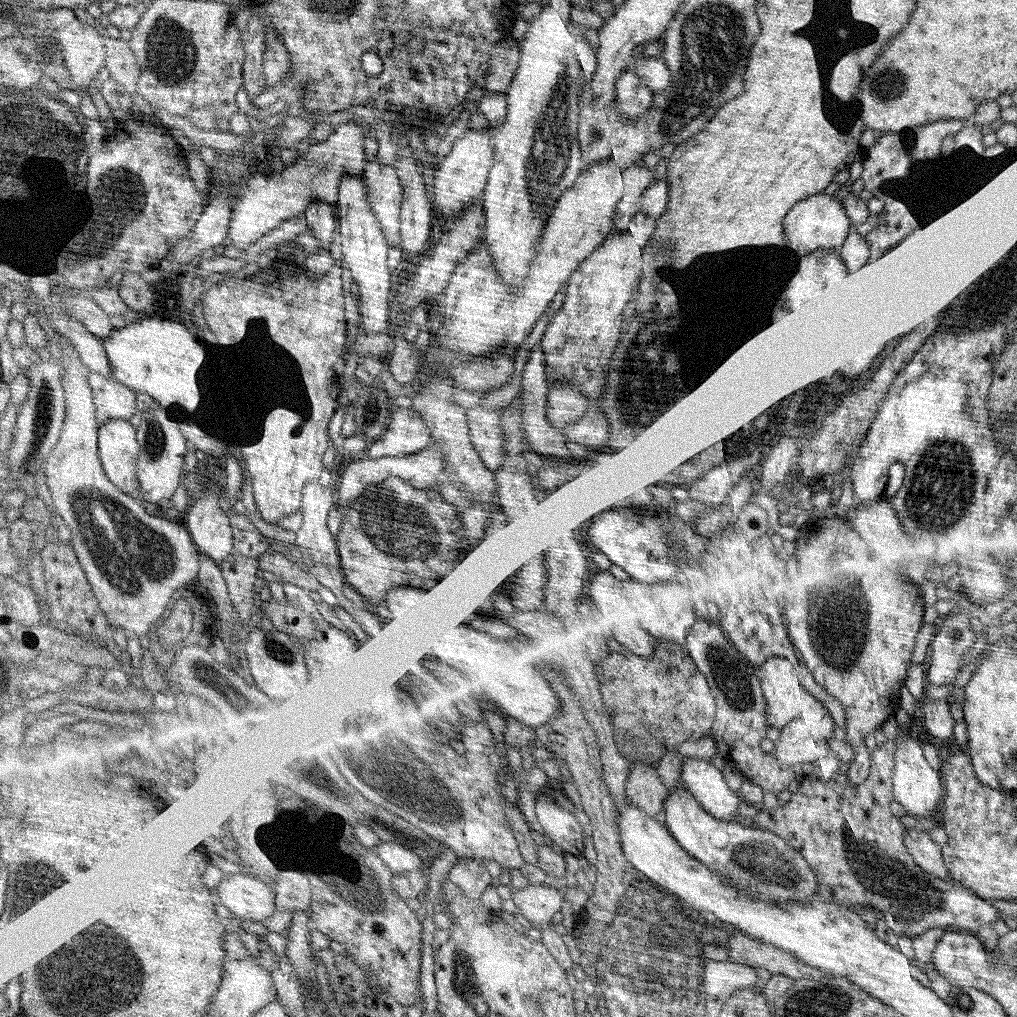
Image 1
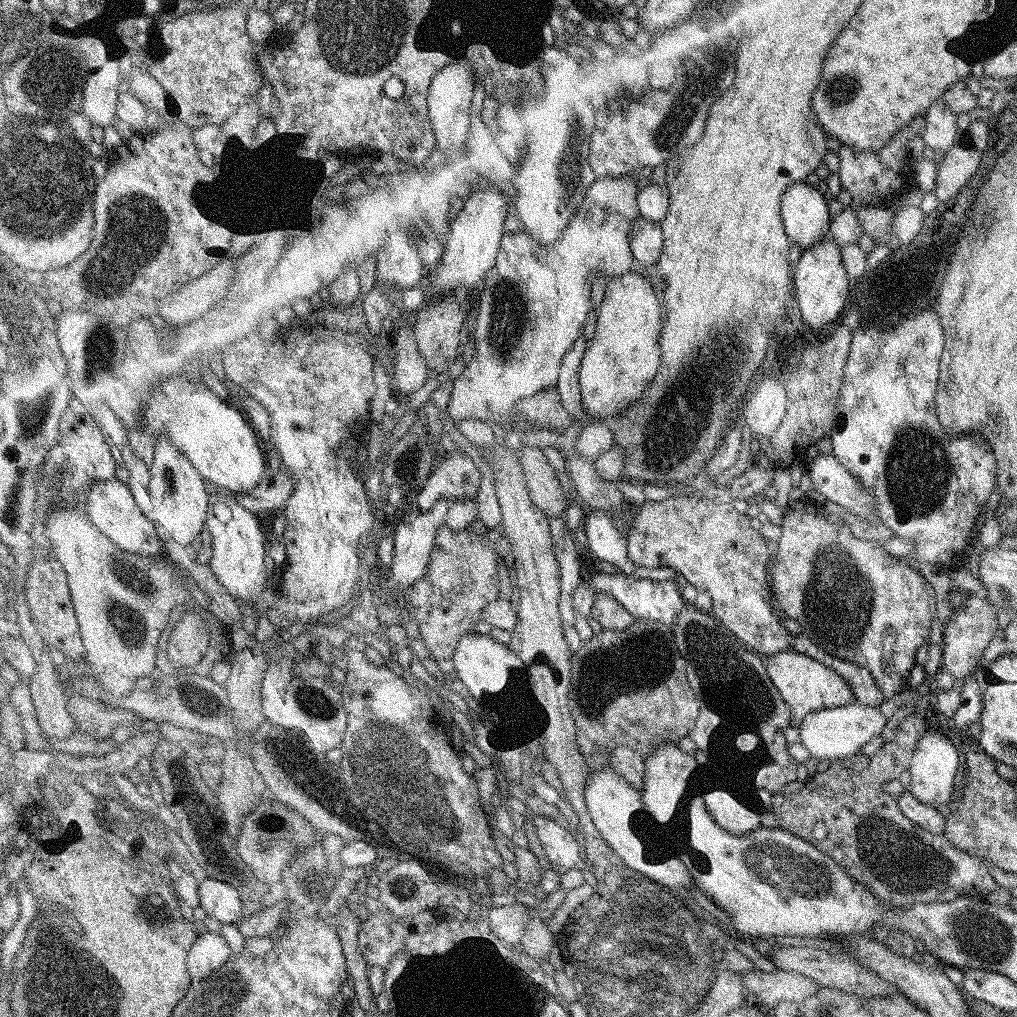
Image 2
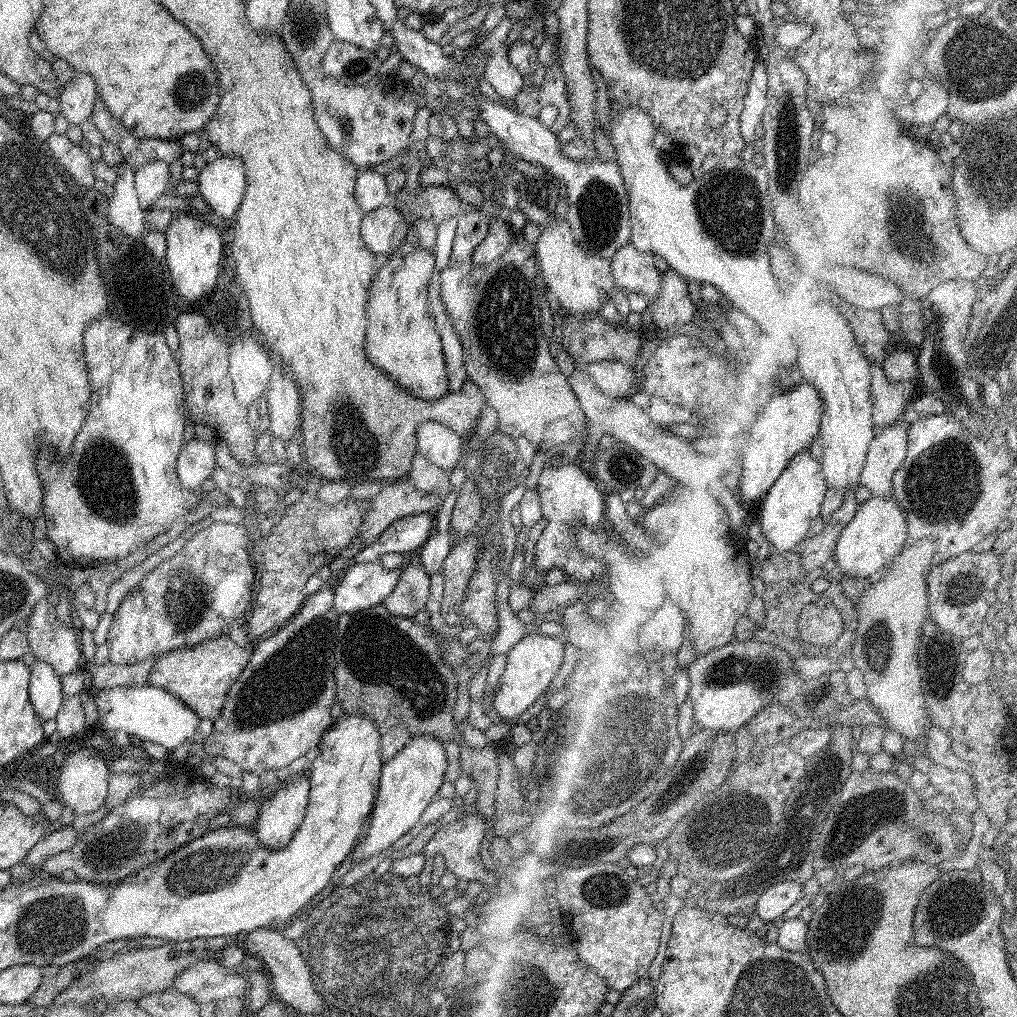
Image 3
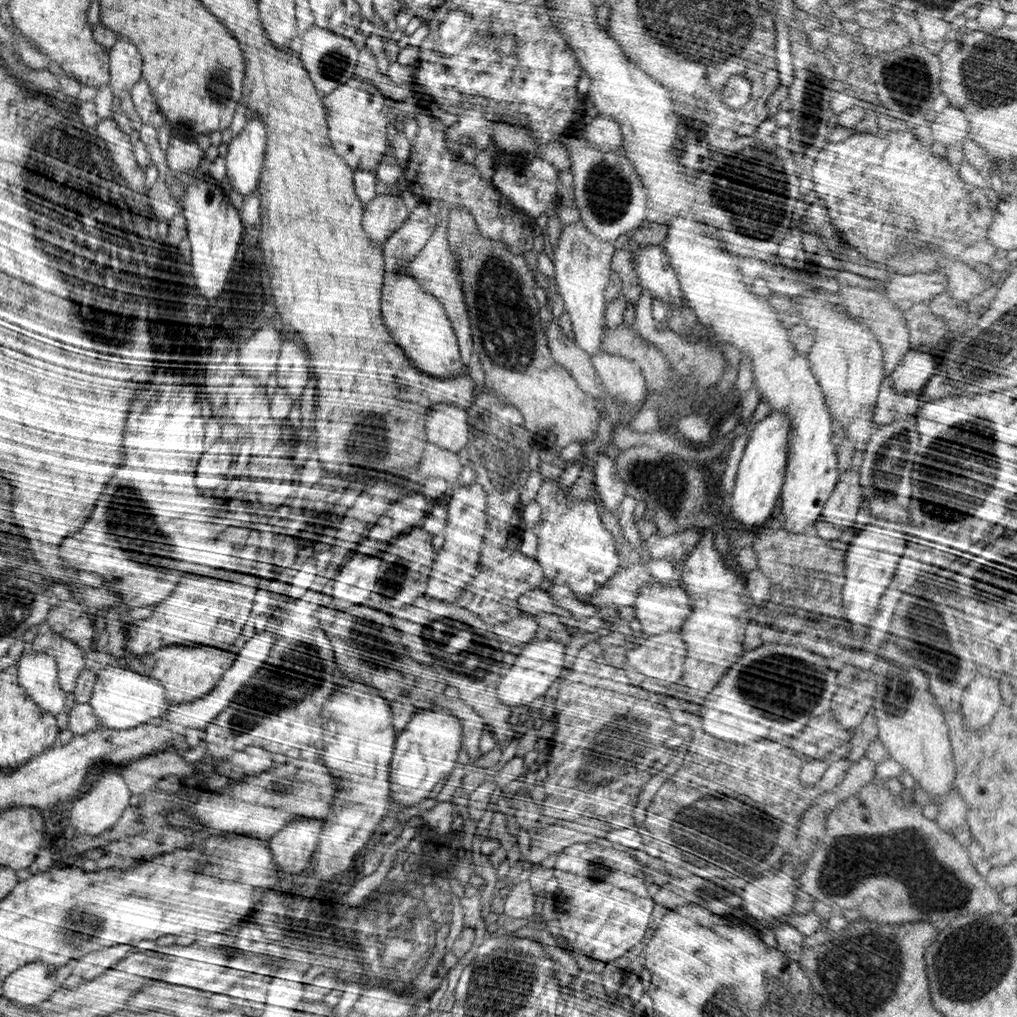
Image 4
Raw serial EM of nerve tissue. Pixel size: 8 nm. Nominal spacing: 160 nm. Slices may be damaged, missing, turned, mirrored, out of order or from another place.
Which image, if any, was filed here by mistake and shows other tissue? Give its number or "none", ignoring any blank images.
none

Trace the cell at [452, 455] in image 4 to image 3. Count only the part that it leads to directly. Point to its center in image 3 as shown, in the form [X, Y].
[426, 477]

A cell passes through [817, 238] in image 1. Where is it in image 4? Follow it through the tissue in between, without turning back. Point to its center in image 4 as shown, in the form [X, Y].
[245, 158]

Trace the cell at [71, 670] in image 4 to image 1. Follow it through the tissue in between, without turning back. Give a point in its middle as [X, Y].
[954, 637]

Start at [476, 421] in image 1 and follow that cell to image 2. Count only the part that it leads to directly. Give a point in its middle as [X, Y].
[545, 492]

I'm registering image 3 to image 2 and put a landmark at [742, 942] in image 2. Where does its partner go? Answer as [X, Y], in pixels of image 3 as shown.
[274, 934]

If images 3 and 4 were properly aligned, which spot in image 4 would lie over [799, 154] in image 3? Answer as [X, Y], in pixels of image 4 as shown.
[816, 141]

